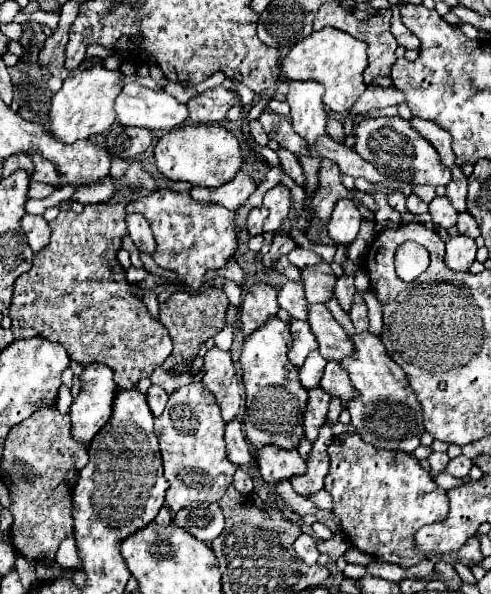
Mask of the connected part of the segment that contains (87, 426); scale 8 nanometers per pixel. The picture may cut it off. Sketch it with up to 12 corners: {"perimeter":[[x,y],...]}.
{"perimeter":[[108,366],[82,372],[72,438],[88,446],[110,420],[118,386]]}

